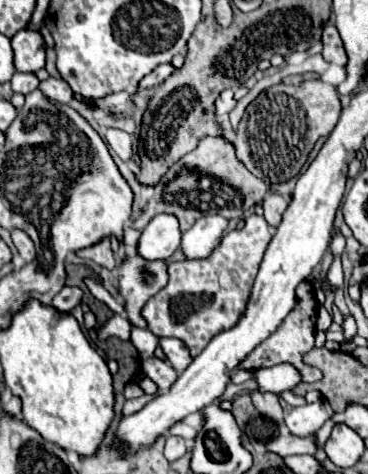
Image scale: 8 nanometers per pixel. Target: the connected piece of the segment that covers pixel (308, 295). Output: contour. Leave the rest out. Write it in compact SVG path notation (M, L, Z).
M303 281L297 286L295 291L297 297L297 303L295 304L293 311L287 315L287 319L283 321L283 329L277 329L267 341L263 341L257 349L254 349L245 361L242 361L237 367L239 369L261 369L261 367L271 367L271 365L277 365L277 363L291 363L295 365L301 373L303 373L303 381L307 383L313 383L313 381L319 381L321 379L321 371L311 367L311 365L305 365L303 363L303 355L307 351L313 349L313 335L315 335L315 309L317 309L317 301L315 301L315 295L313 295L313 285L309 281Z

